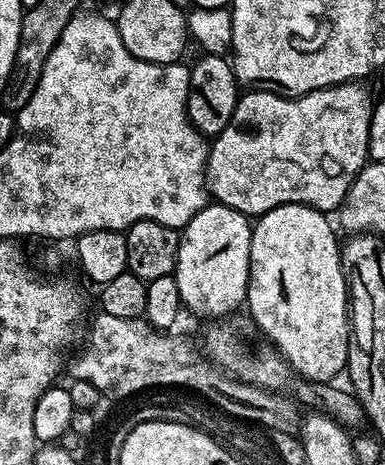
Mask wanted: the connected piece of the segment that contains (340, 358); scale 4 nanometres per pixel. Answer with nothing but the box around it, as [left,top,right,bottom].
[245,203,352,383]

